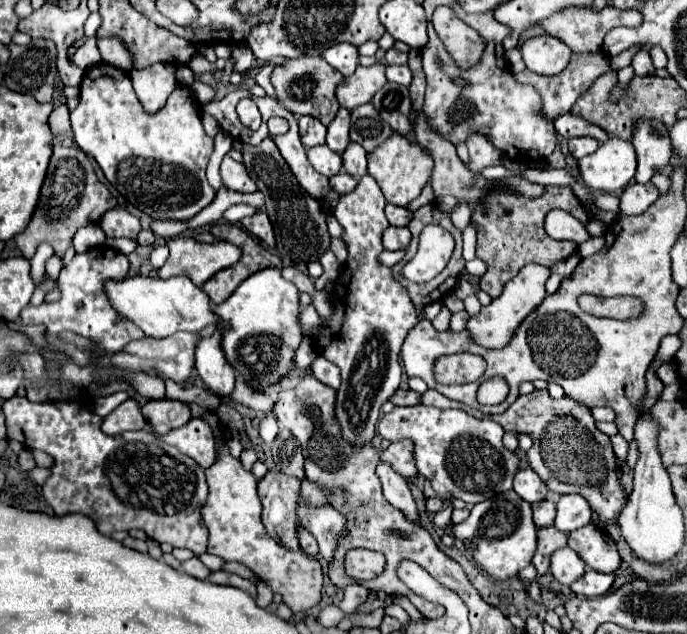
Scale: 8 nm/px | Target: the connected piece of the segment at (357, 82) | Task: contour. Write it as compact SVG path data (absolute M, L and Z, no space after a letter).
M373 64L373 66L359 66L351 76L347 76L341 86L337 86L337 100L343 108L353 110L361 104L367 104L373 100L375 92L385 86L385 66Z

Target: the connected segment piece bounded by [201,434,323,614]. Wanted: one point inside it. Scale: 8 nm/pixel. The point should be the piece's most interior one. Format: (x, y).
(232, 512)

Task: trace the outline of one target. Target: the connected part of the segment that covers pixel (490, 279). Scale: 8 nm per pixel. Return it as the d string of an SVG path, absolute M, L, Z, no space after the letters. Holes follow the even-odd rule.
M555 186L555 188L549 188L547 196L541 196L541 198L527 198L521 194L505 192L503 188L495 188L479 204L475 204L471 222L477 228L477 258L481 258L487 264L487 272L481 278L481 290L487 292L491 298L497 298L503 292L503 286L513 276L517 276L517 272L525 264L539 262L543 266L553 266L561 260L567 260L571 254L575 254L579 248L575 242L547 238L543 226L545 226L547 212L555 208L567 210L577 220L587 222L589 212L579 202L581 200L571 192L571 188ZM551 190L555 194L551 194Z

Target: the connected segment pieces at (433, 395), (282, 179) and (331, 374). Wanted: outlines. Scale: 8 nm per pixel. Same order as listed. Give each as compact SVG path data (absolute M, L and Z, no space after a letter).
M427 390L425 394L421 394L421 404L425 404L425 406L435 406L435 408L441 408L441 410L445 410L445 408L461 408L461 406L463 406L463 404L459 404L459 402L455 402L455 400L445 398L445 396L439 394L437 390Z
M265 138L259 146L243 146L243 160L251 180L265 194L265 208L269 220L273 222L277 252L295 266L305 266L309 262L319 260L331 246L331 236L327 232L327 214L321 210L321 204L313 200L301 186L295 182L293 172L287 162L281 158L273 138Z
M317 356L311 366L313 366L313 374L315 374L315 378L319 382L323 382L323 384L327 384L327 386L337 390L337 386L341 384L341 376L339 376L339 370L337 370L337 366L333 362Z

